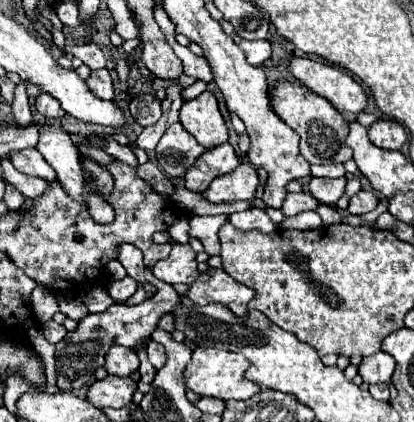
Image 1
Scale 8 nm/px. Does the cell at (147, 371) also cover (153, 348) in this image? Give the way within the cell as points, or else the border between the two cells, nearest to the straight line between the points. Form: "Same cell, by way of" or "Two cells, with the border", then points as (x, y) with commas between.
Two cells, with the border (145, 349), (148, 355), (148, 360), (150, 360), (152, 366), (154, 366), (154, 368), (156, 368), (157, 371)

